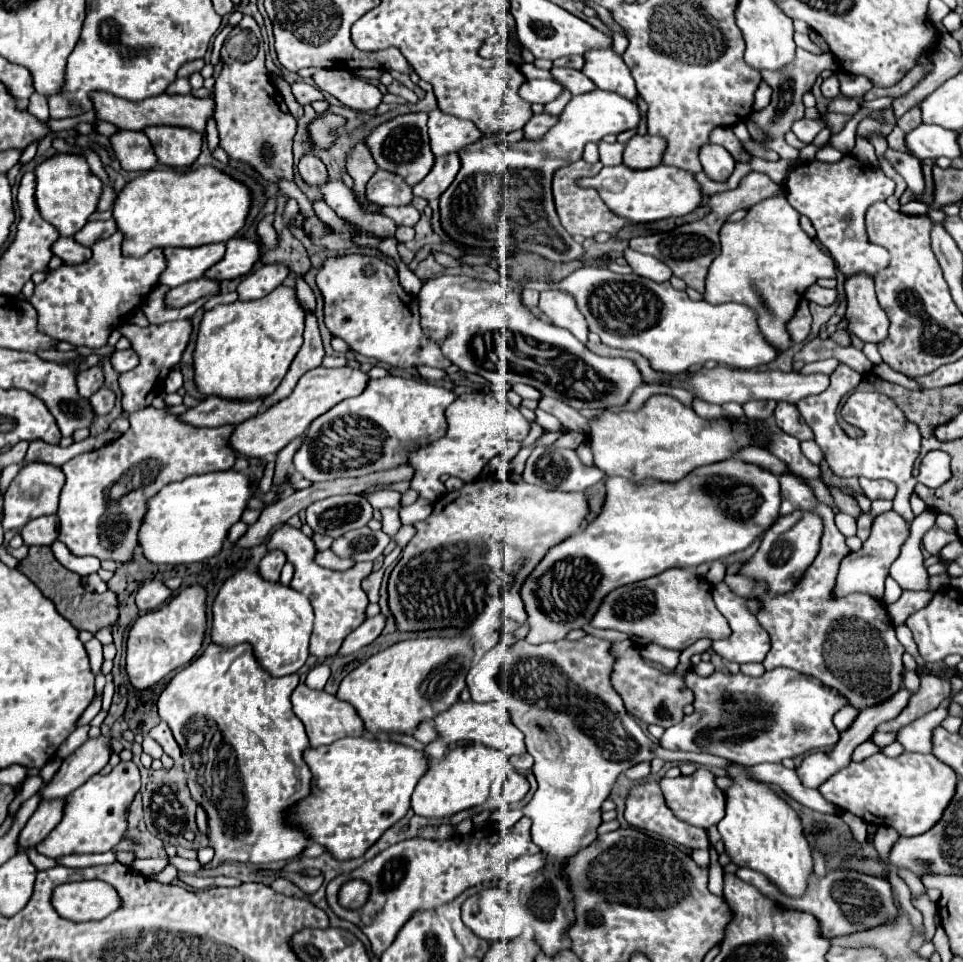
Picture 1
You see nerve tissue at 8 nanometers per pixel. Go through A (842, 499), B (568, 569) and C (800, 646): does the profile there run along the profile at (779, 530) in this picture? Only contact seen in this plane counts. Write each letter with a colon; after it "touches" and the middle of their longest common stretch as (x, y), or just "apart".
A: apart
B: touches (770, 526)
C: touches (806, 568)

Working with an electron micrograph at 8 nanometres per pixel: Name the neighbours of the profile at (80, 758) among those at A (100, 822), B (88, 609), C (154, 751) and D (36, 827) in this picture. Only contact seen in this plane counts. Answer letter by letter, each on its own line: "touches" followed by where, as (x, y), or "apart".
A: touches (82, 784)
B: apart
C: apart
D: touches (54, 798)

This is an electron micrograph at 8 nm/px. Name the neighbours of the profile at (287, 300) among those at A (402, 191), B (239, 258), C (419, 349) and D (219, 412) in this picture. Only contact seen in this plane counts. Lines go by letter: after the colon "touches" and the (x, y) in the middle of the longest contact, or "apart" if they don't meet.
A: apart
B: apart
C: apart
D: touches (231, 399)

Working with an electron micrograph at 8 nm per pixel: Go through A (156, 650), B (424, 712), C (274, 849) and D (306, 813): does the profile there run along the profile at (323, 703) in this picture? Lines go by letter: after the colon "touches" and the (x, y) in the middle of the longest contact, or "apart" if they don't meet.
A: apart
B: touches (355, 710)
C: touches (296, 715)
D: touches (338, 739)

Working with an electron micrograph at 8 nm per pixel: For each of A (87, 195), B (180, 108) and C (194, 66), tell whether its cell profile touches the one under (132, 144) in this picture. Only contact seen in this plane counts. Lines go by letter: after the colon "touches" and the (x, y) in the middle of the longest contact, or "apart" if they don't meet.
A: apart
B: touches (130, 129)
C: apart

